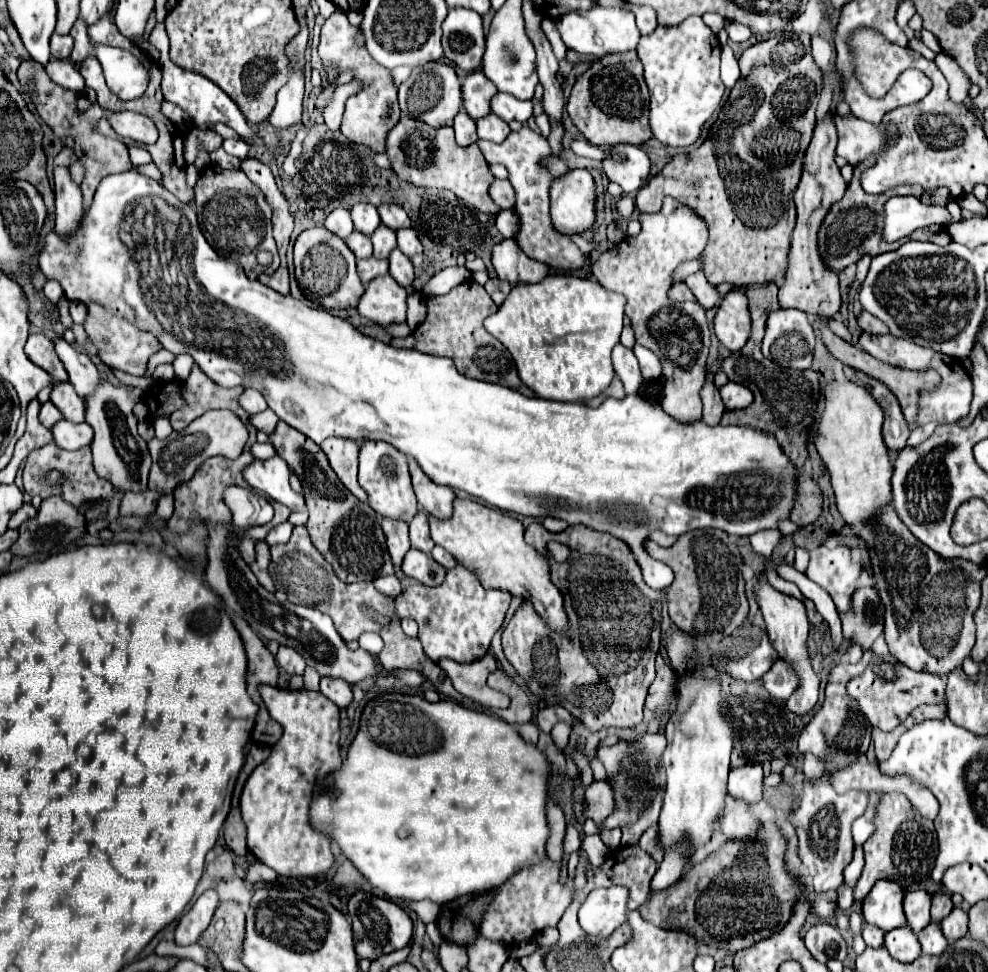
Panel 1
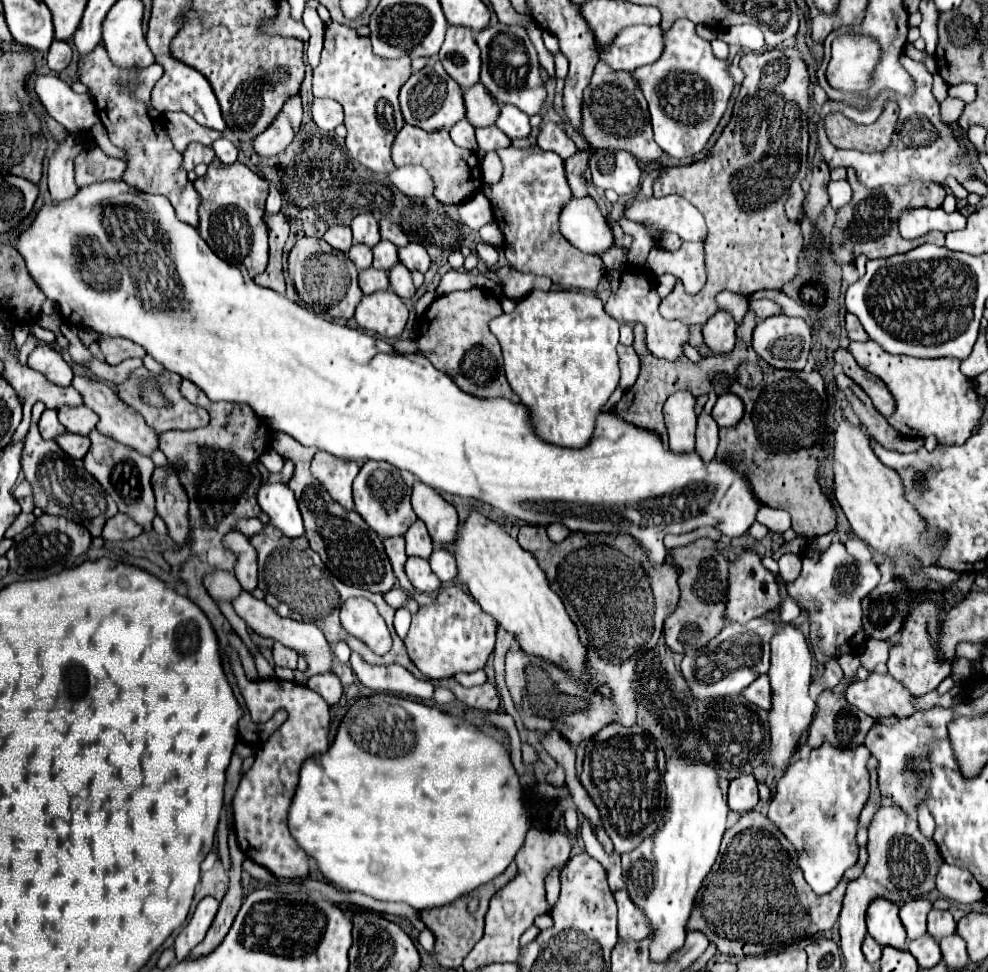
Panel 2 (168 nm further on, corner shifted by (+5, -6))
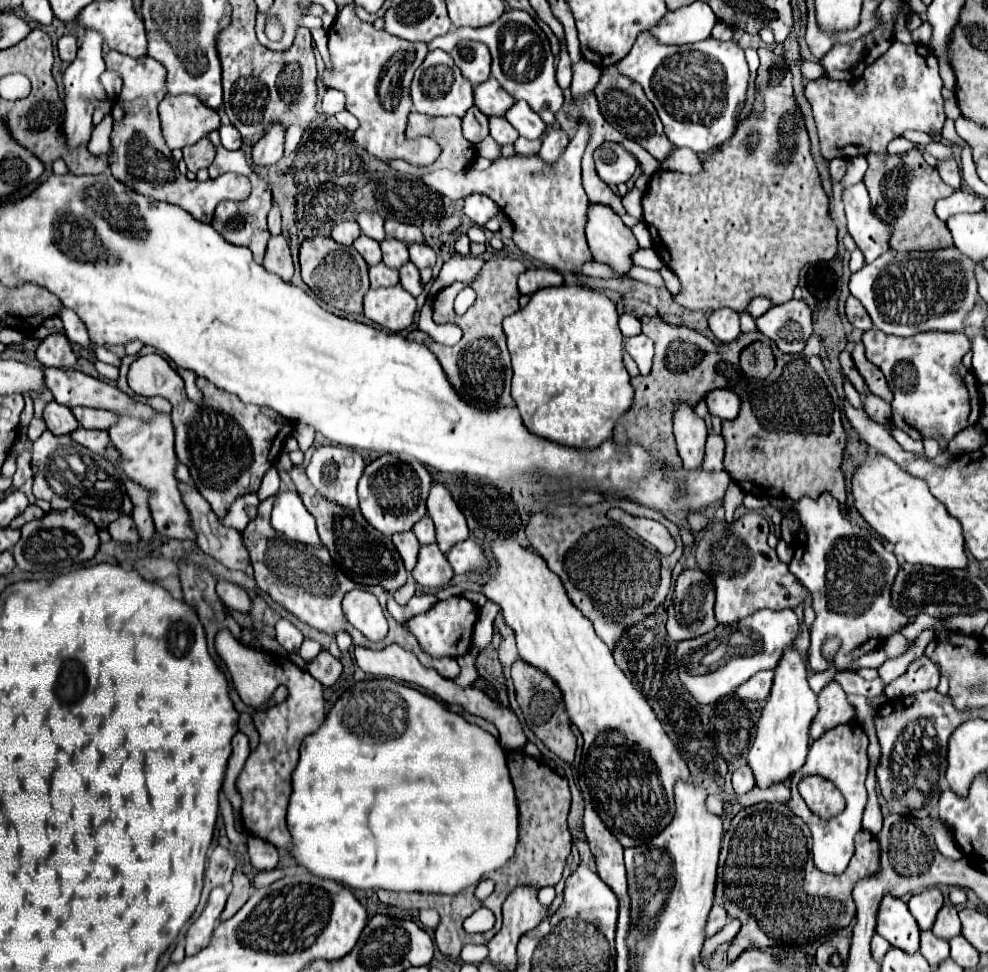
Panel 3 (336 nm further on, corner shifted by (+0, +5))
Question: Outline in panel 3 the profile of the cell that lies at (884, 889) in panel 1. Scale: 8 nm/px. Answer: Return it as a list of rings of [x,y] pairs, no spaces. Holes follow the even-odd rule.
[[[886,895],[876,915],[876,933],[880,933],[890,945],[902,947],[906,953],[918,951],[920,929],[902,899]]]

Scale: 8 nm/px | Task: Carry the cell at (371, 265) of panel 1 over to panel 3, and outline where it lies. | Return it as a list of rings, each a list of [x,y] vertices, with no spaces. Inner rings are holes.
[[[384,263],[370,267],[370,285],[374,289],[378,287],[392,287],[398,285],[398,269],[390,269]]]

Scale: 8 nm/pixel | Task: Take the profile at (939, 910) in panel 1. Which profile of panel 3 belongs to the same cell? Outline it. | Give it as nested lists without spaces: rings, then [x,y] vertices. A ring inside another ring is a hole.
[[[944,905],[938,911],[938,917],[934,921],[932,931],[942,937],[942,939],[950,939],[960,935],[960,919],[958,919],[958,909],[954,905]]]

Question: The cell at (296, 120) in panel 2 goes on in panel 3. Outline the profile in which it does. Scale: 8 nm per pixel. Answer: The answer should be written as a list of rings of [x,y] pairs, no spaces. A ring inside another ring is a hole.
[[[290,125],[288,127],[288,131],[286,131],[286,155],[288,153],[292,153],[296,147],[298,147],[298,143],[300,143],[300,137],[302,137],[302,127],[300,125]]]

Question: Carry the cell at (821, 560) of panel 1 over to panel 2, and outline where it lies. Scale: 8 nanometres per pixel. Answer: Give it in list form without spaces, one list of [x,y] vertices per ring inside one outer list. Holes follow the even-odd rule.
[[[831,542],[831,546],[827,550],[821,550],[821,552],[813,552],[809,554],[809,548],[805,550],[805,554],[801,556],[803,558],[803,570],[801,570],[801,576],[793,582],[787,582],[787,594],[797,602],[801,604],[807,612],[809,612],[809,642],[811,642],[811,648],[815,652],[815,658],[819,664],[825,664],[827,660],[833,660],[833,658],[839,658],[841,654],[845,652],[851,652],[851,654],[859,654],[859,648],[865,646],[865,636],[861,632],[861,624],[863,624],[863,616],[861,616],[861,600],[879,584],[881,580],[881,572],[877,568],[875,562],[865,562],[865,564],[859,564],[855,562],[845,546],[841,542]]]

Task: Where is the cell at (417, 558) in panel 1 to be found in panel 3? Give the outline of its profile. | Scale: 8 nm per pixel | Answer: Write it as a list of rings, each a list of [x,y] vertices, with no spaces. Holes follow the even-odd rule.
[[[422,545],[418,553],[418,563],[412,571],[412,577],[424,589],[444,587],[452,579],[454,571],[446,559],[446,555],[438,549],[438,545]]]

